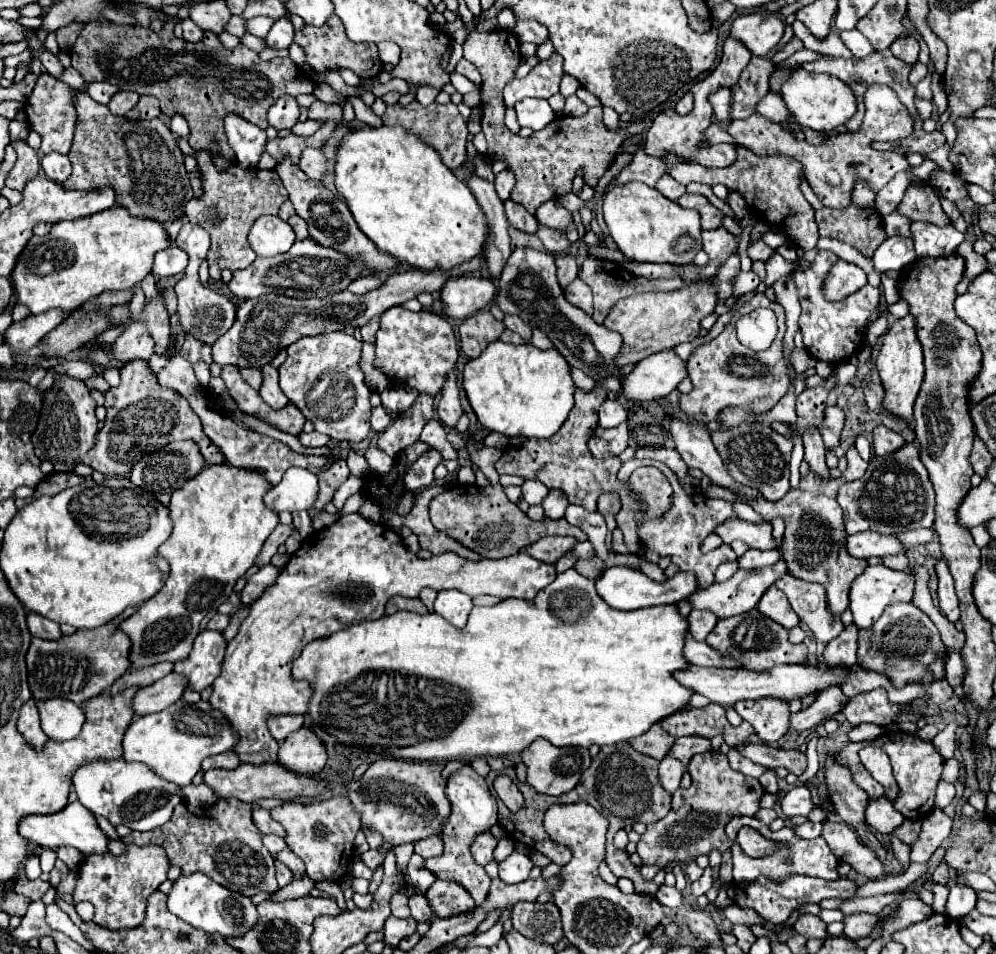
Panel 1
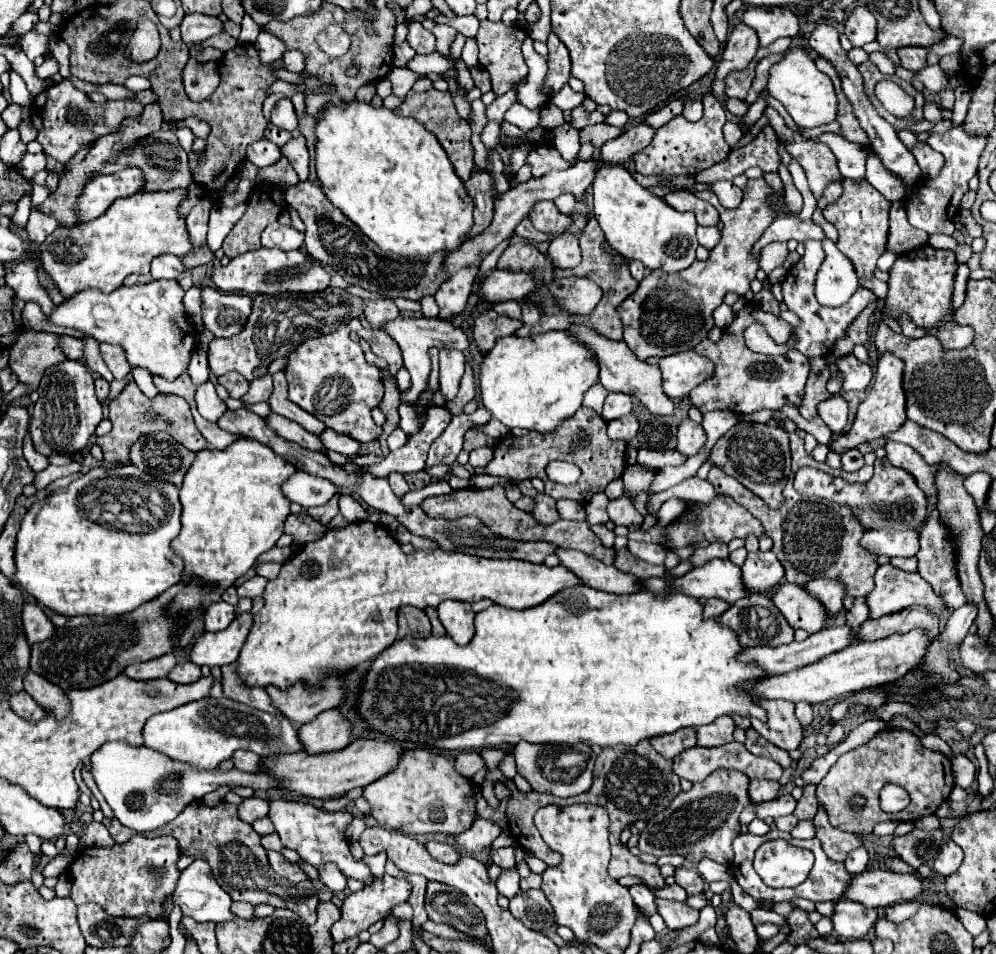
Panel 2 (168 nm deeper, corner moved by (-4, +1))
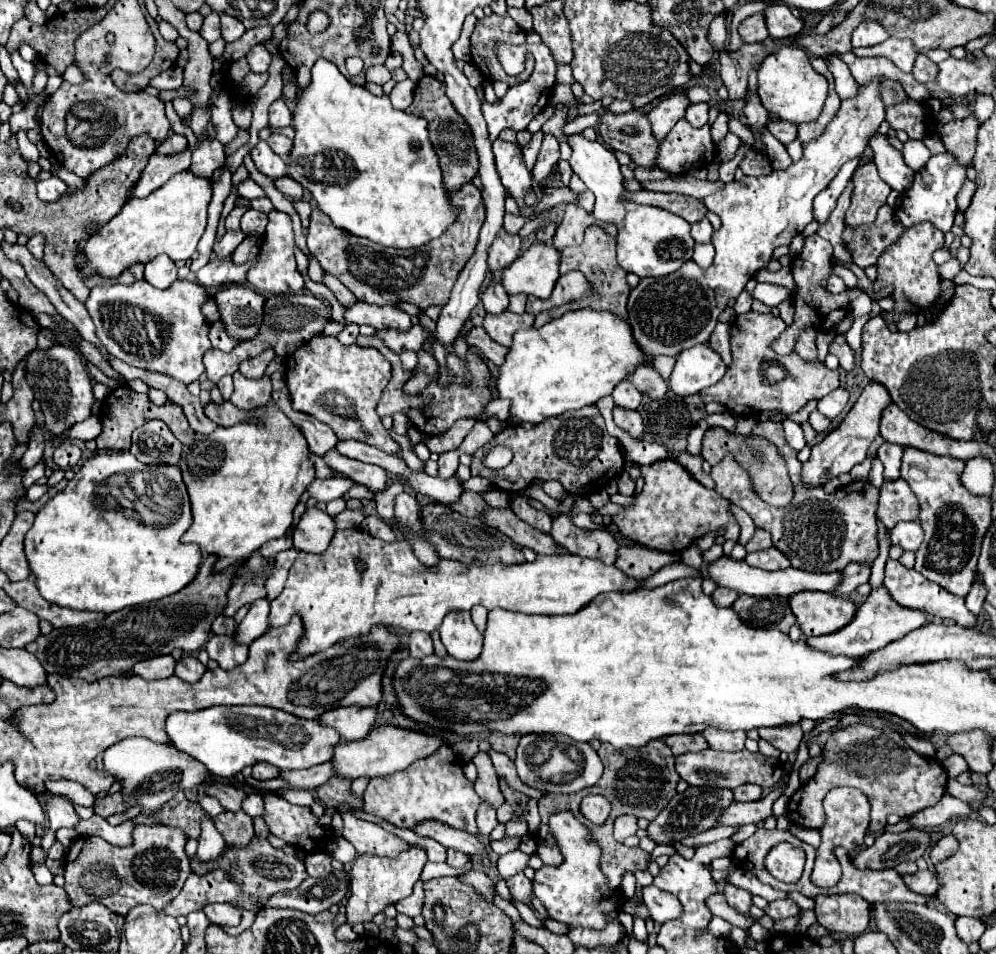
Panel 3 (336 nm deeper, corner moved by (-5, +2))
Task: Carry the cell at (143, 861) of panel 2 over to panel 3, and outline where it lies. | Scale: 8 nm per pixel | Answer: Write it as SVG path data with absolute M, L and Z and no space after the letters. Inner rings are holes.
M135 825L133 827L133 843L127 847L111 847L101 837L77 837L77 841L69 847L69 853L65 857L65 893L69 895L69 903L73 907L87 905L91 901L97 901L111 911L119 915L127 915L129 909L137 905L153 905L157 911L161 911L167 903L171 903L179 891L183 889L185 879L191 875L189 857L185 855L185 831L171 827L171 825Z

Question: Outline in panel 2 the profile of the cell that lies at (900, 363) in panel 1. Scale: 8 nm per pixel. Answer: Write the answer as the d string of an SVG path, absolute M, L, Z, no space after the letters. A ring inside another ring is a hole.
M888 352L880 354L878 368L876 368L876 378L872 382L872 388L868 390L868 396L858 406L856 420L854 420L852 428L846 434L838 436L830 444L830 448L836 450L838 454L842 454L844 450L856 448L862 442L870 442L870 440L876 440L876 438L882 438L882 436L888 436L888 434L896 432L906 420L906 414L904 414L906 394L904 394L902 380L904 380L904 360L900 360L900 358L896 358L894 354L888 354Z

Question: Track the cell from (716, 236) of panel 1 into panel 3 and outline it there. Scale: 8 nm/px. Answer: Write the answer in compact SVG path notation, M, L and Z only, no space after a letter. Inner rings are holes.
M703 217L701 221L691 225L691 235L697 243L709 243L711 241L711 233L713 233L713 225L709 223L707 217Z

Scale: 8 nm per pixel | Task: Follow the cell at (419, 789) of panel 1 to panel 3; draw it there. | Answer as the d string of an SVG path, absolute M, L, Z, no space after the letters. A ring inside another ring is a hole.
M443 745L431 757L415 761L401 773L391 773L389 777L373 777L363 795L365 813L377 815L395 827L413 829L425 819L437 819L471 835L479 835L475 825L475 811L479 801L481 799L477 797L473 783L463 775L461 763L449 745Z

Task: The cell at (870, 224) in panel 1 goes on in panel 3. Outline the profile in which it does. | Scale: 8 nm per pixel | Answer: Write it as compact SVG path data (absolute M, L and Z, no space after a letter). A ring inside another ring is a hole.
M875 163L859 167L853 175L853 195L851 207L845 213L845 223L847 225L873 223L877 217L877 209L885 205L889 193L891 189L881 181Z

